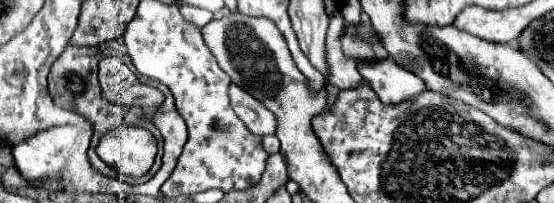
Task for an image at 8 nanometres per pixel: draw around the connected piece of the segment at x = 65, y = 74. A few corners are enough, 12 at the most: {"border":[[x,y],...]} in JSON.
{"border":[[67,46],[49,72],[49,94],[93,124],[89,160],[121,180],[97,156],[103,134],[119,125],[122,107],[99,88],[101,46]]}

